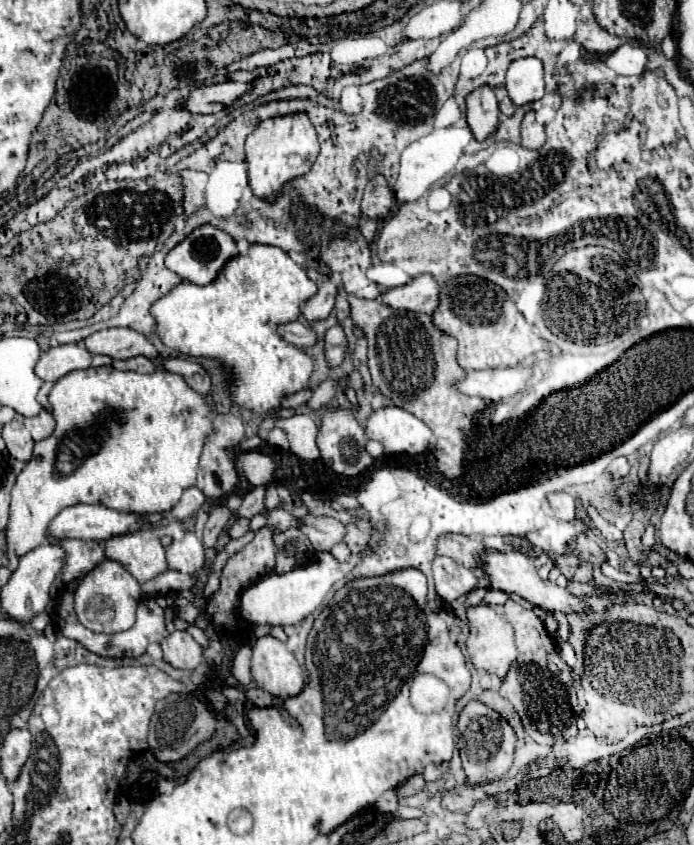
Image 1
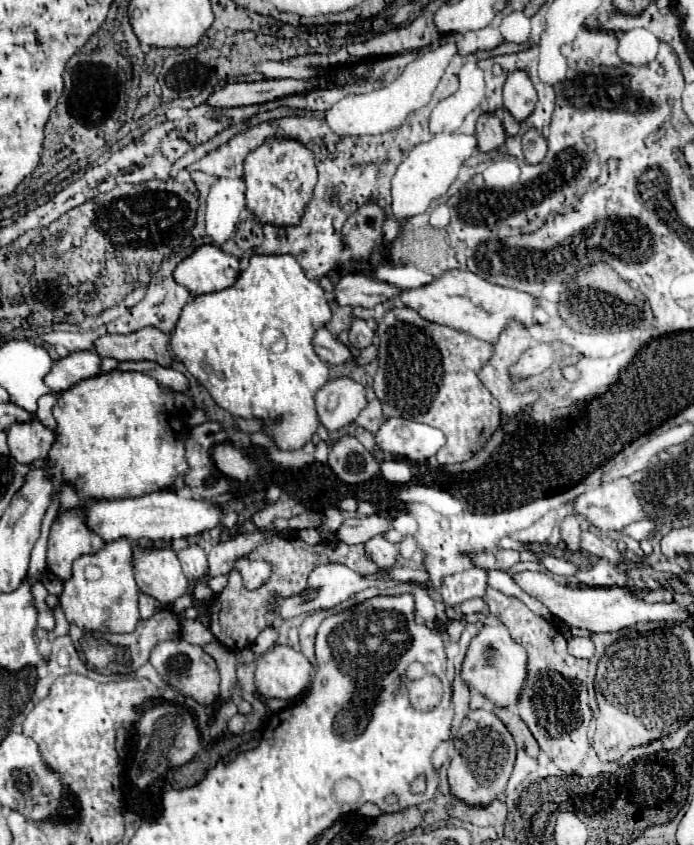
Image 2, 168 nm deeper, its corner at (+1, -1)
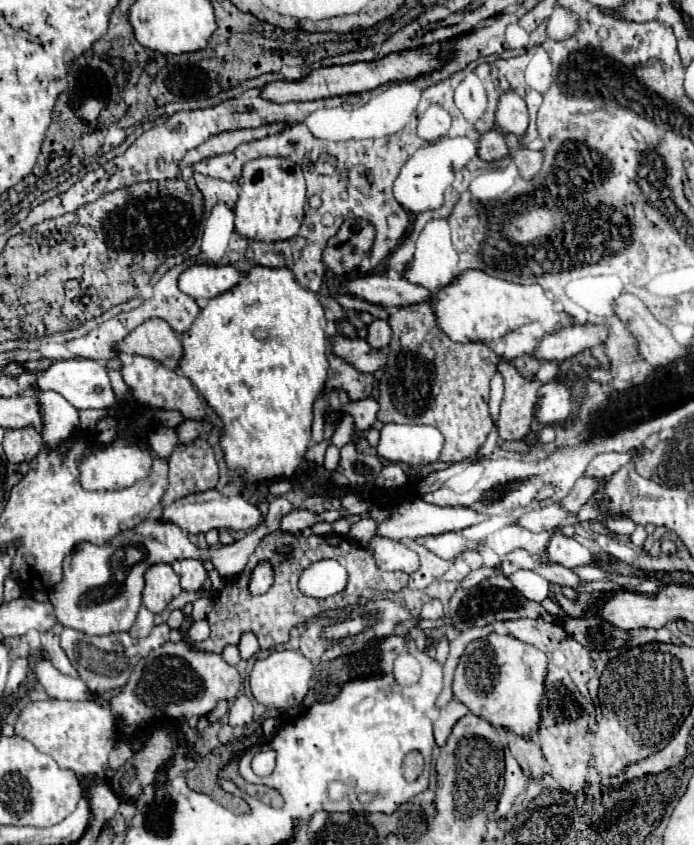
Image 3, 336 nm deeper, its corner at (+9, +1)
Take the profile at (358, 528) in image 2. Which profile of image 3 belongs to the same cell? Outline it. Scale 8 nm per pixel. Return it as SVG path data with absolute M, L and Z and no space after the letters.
M417 498L417 500L409 500L409 502L399 504L387 520L377 524L377 534L387 536L391 540L415 540L415 538L423 538L429 534L457 532L457 530L463 530L467 526L481 522L483 518L485 518L483 514L479 514L471 508L441 508L441 506L427 504L423 498Z

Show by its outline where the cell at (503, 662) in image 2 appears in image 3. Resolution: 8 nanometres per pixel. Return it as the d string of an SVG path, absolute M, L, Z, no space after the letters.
M489 634L485 638L473 640L455 670L453 694L461 700L473 714L489 720L497 728L509 728L515 734L533 738L537 730L537 720L541 720L541 692L545 680L547 658L541 650L501 634Z

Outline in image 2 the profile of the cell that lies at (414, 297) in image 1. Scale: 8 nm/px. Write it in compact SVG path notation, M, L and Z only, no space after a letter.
M449 270L427 286L403 290L401 300L405 306L417 310L421 318L461 330L483 342L497 342L501 330L505 330L511 320L517 320L523 326L535 324L533 312L537 308L537 300L531 294L491 284L469 270Z

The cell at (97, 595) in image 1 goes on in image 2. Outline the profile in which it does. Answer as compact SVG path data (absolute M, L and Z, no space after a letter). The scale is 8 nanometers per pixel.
M119 538L107 542L103 550L95 554L83 554L73 562L73 576L63 582L61 610L69 624L81 630L93 632L133 632L139 622L139 586L135 582L133 550L135 546L145 548L145 542L133 542L129 538Z

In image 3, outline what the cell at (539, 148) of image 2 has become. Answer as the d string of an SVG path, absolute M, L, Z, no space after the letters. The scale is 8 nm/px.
M519 148L513 154L513 160L519 168L519 174L527 180L531 180L539 170L541 170L541 162L543 162L543 152L535 152L529 148Z

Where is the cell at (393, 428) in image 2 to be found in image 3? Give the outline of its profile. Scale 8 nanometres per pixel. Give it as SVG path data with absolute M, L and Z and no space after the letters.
M383 424L377 454L387 462L405 462L409 466L439 460L443 436L433 426L421 424Z

